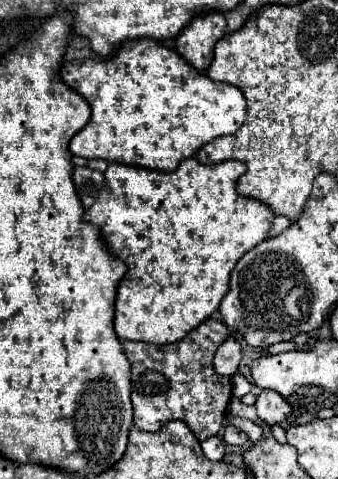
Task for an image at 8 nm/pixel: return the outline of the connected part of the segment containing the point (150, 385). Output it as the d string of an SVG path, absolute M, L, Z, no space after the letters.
M207 318L193 328L183 340L173 344L149 344L123 340L125 356L131 364L131 402L133 420L139 430L155 432L171 420L183 420L203 442L221 430L233 392L225 392L227 380L213 368L217 346L229 336L223 322Z

